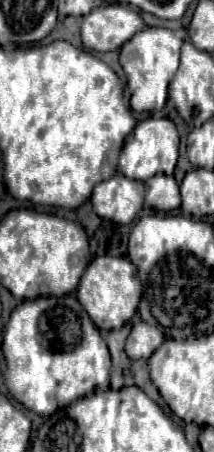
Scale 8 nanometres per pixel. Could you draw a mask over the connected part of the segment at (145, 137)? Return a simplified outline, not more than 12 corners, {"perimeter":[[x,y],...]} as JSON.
{"perimeter":[[166,117],[144,119],[123,145],[128,179],[172,175],[180,135]]}

